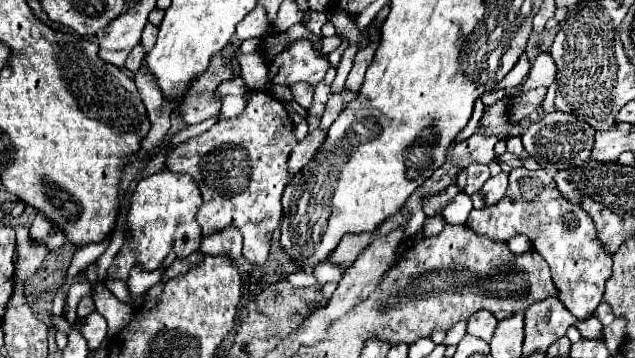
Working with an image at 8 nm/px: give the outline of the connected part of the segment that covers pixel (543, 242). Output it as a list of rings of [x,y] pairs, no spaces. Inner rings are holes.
[[[514,168],[504,198],[492,206],[472,210],[466,222],[476,234],[506,242],[514,234],[528,236],[532,248],[548,262],[558,298],[570,314],[584,320],[592,316],[602,302],[604,284],[612,274],[612,254],[602,246],[592,218],[578,206],[566,200],[552,176],[546,170]]]

